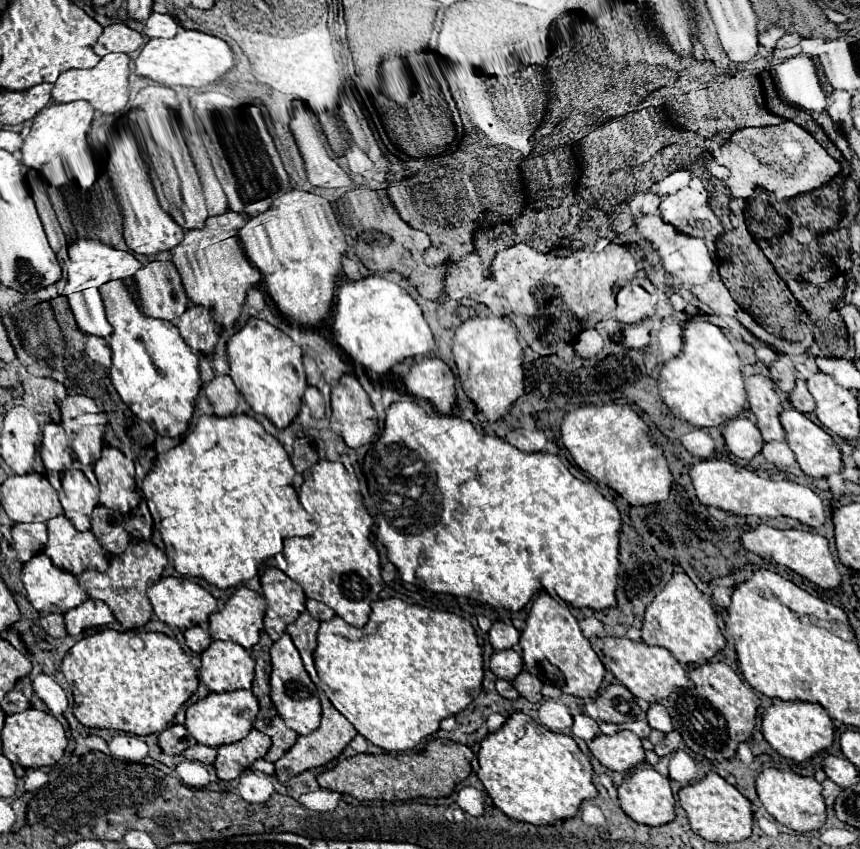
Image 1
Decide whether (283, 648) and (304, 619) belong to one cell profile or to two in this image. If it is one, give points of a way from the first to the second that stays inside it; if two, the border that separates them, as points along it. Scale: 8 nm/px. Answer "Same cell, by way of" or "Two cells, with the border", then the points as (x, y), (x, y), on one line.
Two cells, with the border (287, 632), (290, 634), (296, 649), (300, 652), (300, 657), (310, 678), (315, 685), (320, 687)

